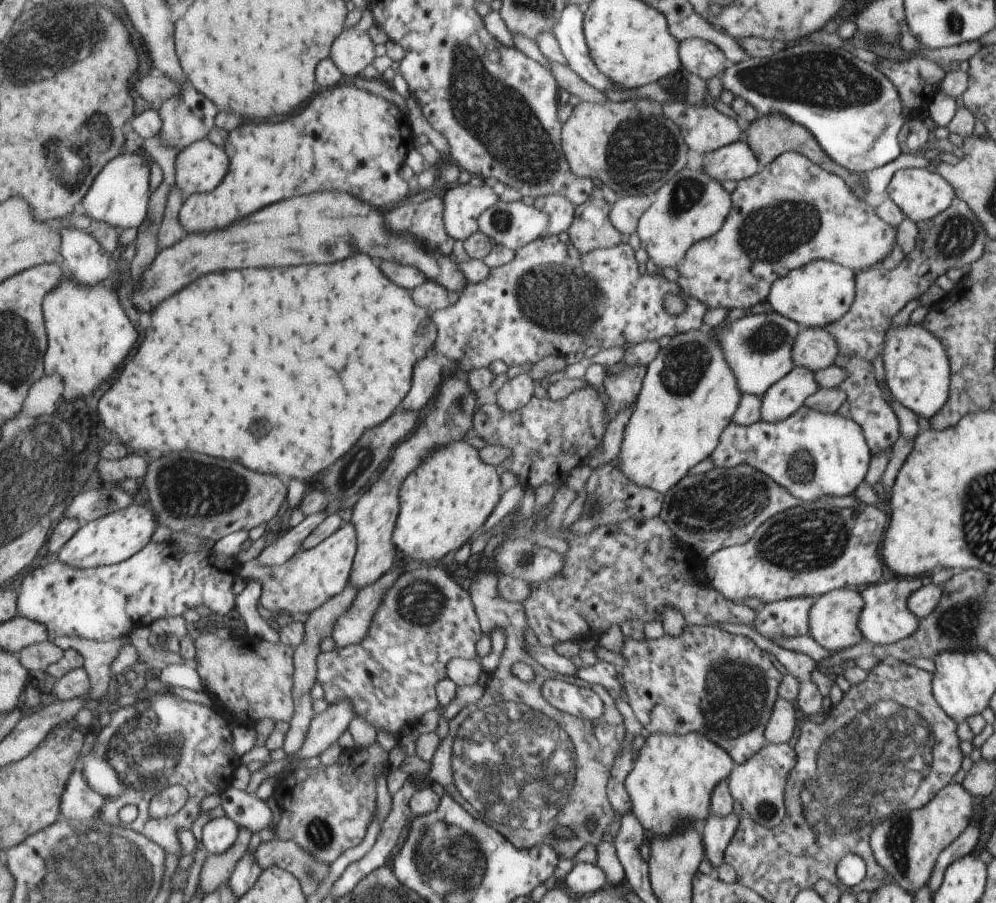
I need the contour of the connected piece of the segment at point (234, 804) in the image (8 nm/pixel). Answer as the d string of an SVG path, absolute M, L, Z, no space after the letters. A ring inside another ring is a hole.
M235 786L224 792L222 799L227 816L238 822L242 829L248 828L258 834L262 830L272 828L274 812L270 808L270 801L260 800L258 796Z

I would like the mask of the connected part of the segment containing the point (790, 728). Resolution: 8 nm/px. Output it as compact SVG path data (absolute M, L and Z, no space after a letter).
M778 698L773 707L772 717L765 727L765 738L769 743L785 744L792 740L796 726L796 710L786 699Z

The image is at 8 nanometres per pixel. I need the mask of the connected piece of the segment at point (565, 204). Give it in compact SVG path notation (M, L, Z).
M560 193L539 197L533 206L549 215L549 225L545 231L547 237L558 237L562 232L567 231L576 208L566 198L560 197Z

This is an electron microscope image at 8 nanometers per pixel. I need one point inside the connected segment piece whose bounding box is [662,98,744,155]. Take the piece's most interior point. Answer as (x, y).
(705, 130)

